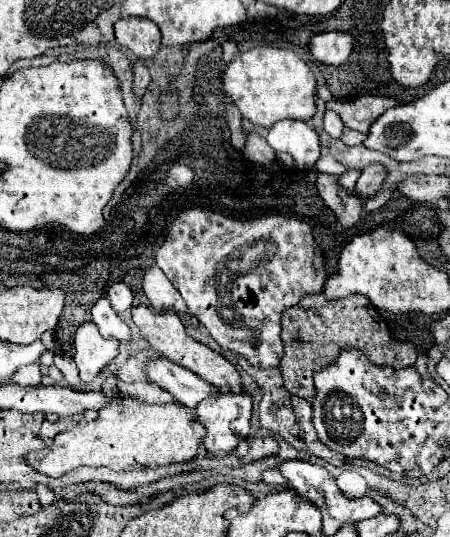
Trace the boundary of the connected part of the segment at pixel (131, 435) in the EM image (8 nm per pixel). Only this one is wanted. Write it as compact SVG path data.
M145 401L109 403L107 409L99 411L95 421L59 433L51 447L27 453L25 461L47 477L63 477L77 467L109 467L113 471L129 471L133 465L163 467L197 459L201 439L203 431L199 423L195 423L189 407L173 403L149 405Z

